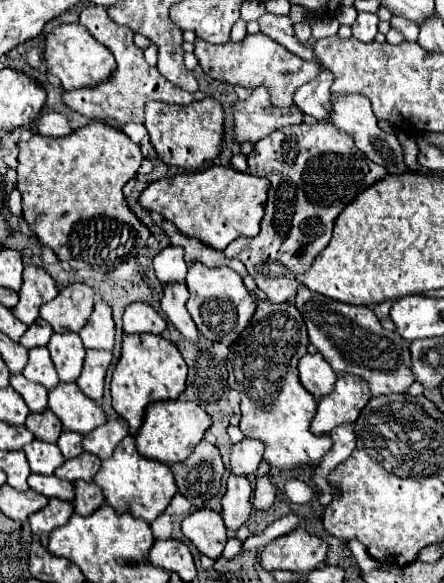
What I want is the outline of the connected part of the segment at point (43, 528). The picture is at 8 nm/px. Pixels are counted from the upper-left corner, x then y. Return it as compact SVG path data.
M49 499L47 507L33 513L29 517L31 531L41 539L43 545L49 541L49 533L61 525L65 525L73 515L73 503L61 501L61 499Z

